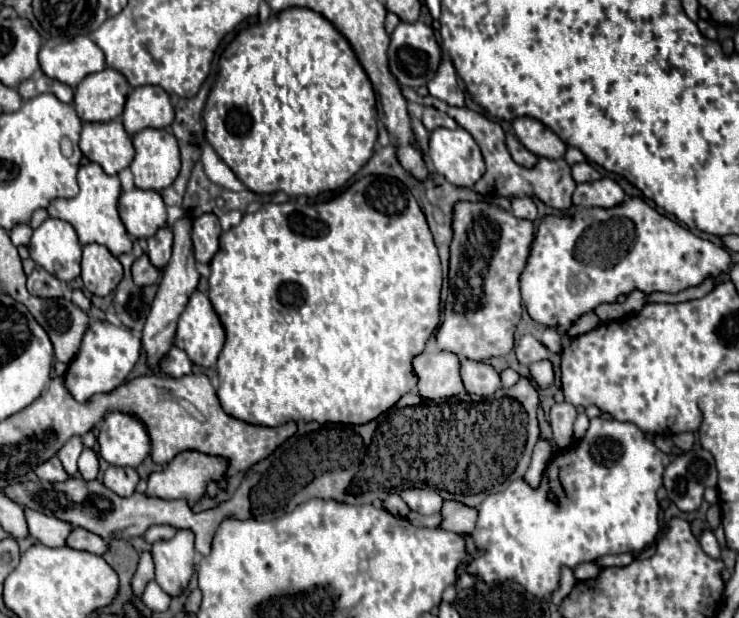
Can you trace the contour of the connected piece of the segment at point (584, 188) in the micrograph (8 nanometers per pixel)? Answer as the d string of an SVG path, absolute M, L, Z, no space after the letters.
M599 178L595 182L577 184L575 194L573 194L573 204L583 206L583 208L591 208L591 206L611 208L623 202L623 198L625 198L625 192L615 180Z

